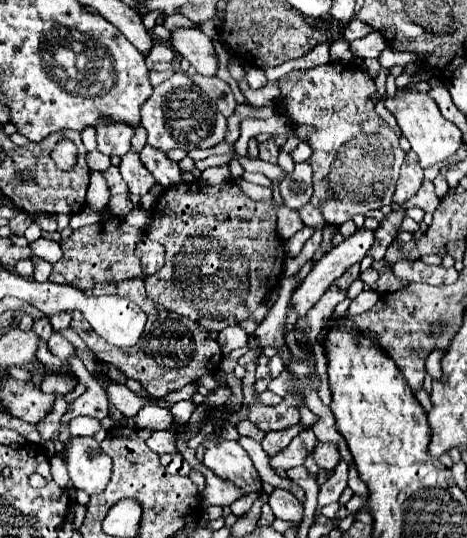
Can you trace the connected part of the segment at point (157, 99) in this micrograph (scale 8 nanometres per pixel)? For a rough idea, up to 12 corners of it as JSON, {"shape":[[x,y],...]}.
{"shape":[[180,71],[142,109],[148,145],[210,149],[226,135],[216,103]]}

